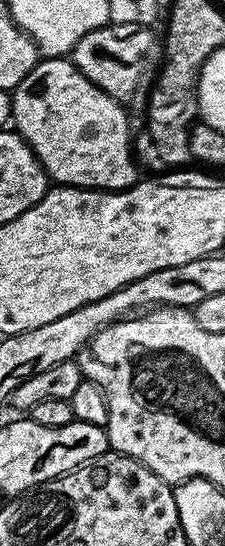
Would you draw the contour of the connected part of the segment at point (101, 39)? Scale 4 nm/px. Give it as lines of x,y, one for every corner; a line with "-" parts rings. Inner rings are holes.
114,26
97,28
80,42
76,42
72,53
72,62
99,88
121,104
123,108
132,110
140,100
140,96
154,86
164,59
164,44
150,26
138,26
133,30
119,30

